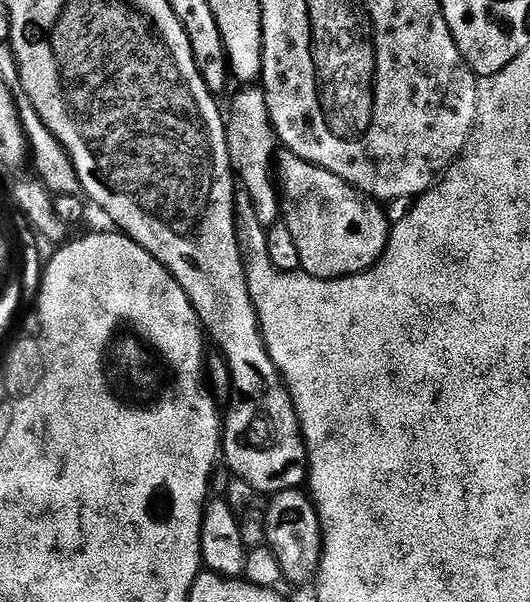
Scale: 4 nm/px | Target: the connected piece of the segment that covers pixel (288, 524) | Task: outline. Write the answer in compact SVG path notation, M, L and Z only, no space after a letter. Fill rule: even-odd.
M281 489L272 496L269 512L263 516L267 547L282 567L286 580L305 583L318 574L323 548L321 546L321 518L310 496L301 489Z

